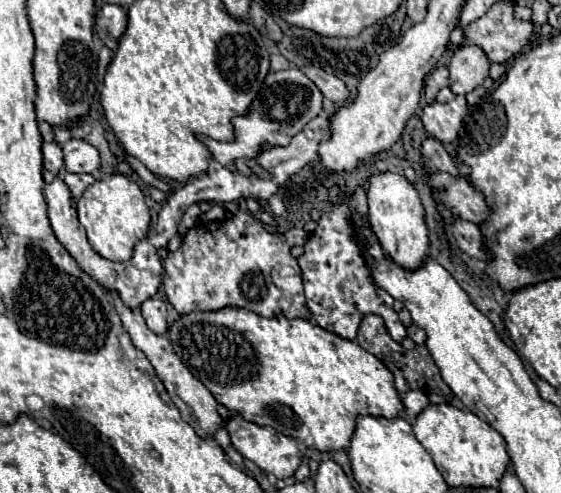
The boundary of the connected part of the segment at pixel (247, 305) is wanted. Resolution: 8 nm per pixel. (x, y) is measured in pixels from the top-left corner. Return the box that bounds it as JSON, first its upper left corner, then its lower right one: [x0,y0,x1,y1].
[163,210,311,320]

